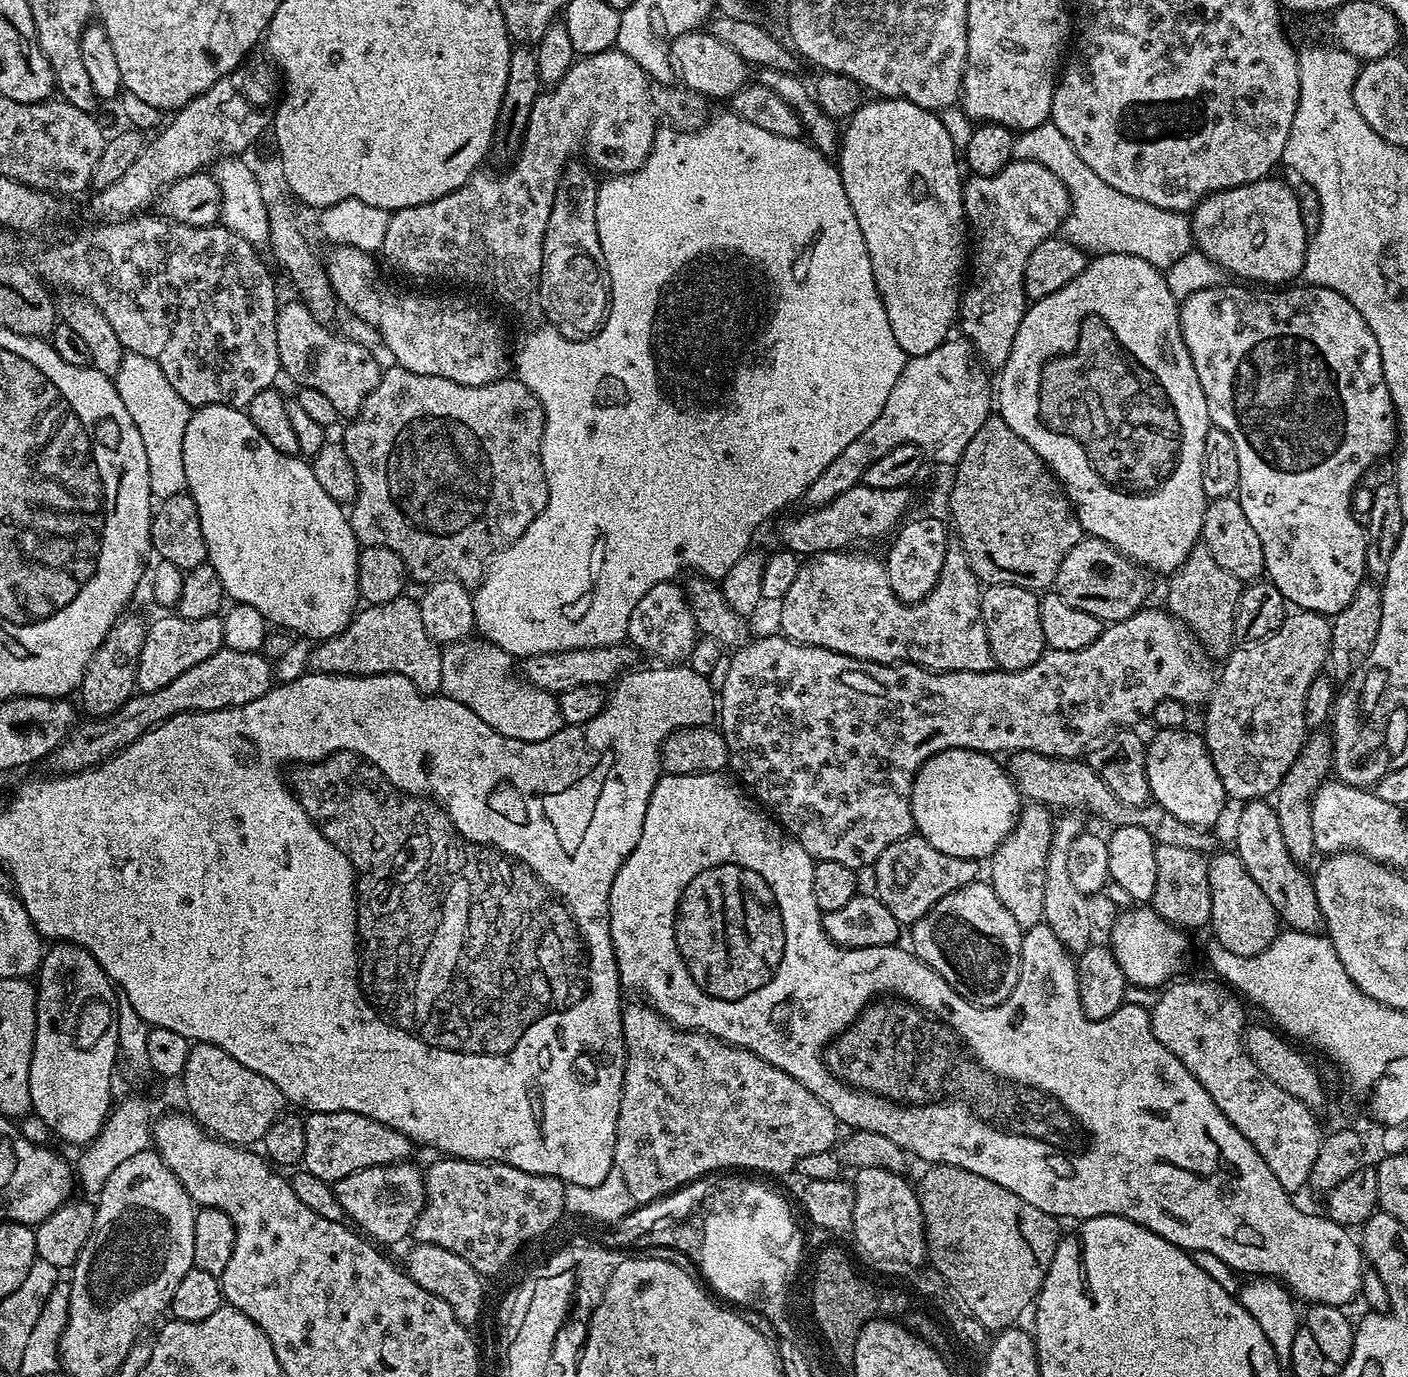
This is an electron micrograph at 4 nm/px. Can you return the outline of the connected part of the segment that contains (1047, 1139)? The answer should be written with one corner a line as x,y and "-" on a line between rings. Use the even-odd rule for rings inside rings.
700,772
697,776
669,776
664,774
661,775
660,781
656,783
650,794
650,802
646,806
646,822
642,822
642,838
638,838
638,846
629,854
626,862
622,862
622,866
610,886
610,898
608,899
610,938
614,946
614,958
618,966
621,989
628,991
629,988
632,992
644,992
643,999
652,1005
652,1009
657,1014
665,1016
676,1028
685,1028
688,1032
704,1032
707,1036
713,1036
726,1044
734,1045
735,1048
750,1050
758,1058
770,1062
770,1066
778,1066
778,1070
782,1070
786,1074
790,1074
790,1078
802,1082
802,1086
806,1086
806,1090
810,1090
810,1094
814,1094
819,1100
826,1102
826,1106
830,1106
830,1110
839,1123
849,1124
854,1130
882,1134
886,1138
890,1138
890,1142
898,1142
898,1146
902,1146
905,1152
911,1154
915,1159
917,1156
920,1160
928,1160
929,1165
953,1164
959,1168
970,1170
974,1174
982,1174
982,1178
990,1178
994,1182
998,1182
998,1186
1006,1186
1006,1190
1018,1194
1018,1198
1022,1198
1022,1202
1030,1202
1030,1206
1038,1206
1038,1210
1046,1210
1046,1214
1057,1218
1069,1216
1073,1222
1089,1220
1095,1216
1124,1216
1128,1220
1133,1220
1150,1230
1154,1230
1154,1234
1166,1238
1174,1246
1193,1254
1209,1252
1210,1255
1217,1256
1226,1267
1233,1268
1236,1272
1253,1272
1250,1274
1256,1278
1275,1278
1283,1283
1293,1297
1308,1300
1309,1305
1329,1304
1339,1308
1348,1306
1348,1303
1355,1296
1357,1299
1361,1295
1362,1267
1360,1268
1360,1260
1362,1249
1357,1237
1338,1222
1329,1220
1327,1215
1315,1216
1314,1213
1303,1212
1298,1205
1292,1204
1293,1197
1284,1189
1282,1182
1278,1182
1278,1178
1274,1178
1270,1166
1266,1166
1266,1162
1262,1162
1262,1154
1258,1154
1258,1150
1254,1150
1254,1146
1250,1146
1250,1142
1246,1142
1246,1138
1242,1138
1242,1134
1238,1134
1238,1130
1234,1130
1230,1118
1226,1118
1226,1114
1222,1114
1222,1110
1218,1110
1218,1106
1214,1106
1214,1098
1210,1098
1210,1094
1206,1094
1206,1086
1202,1086
1202,1082
1198,1082
1198,1078
1194,1078
1194,1074
1190,1074
1190,1070
1186,1070
1186,1066
1182,1066
1182,1062
1178,1062
1178,1058
1174,1054
1170,1054
1170,1050
1166,1050
1166,1046
1162,1046
1162,1042
1158,1042
1158,1038
1154,1038
1152,1013
1147,1007
1125,1003
1117,1012
1110,1014
1110,1018
1102,1018
1101,1020
1092,1020
1084,1013
1080,1001
1080,983
1076,981
1077,961
1074,959
1073,953
1068,952
1066,946
1058,940
1058,934
1054,934
1054,930
1050,930
1048,924
1041,922
1024,932
1018,986
1014,986
1014,990
1010,994
1010,998
1006,998
1006,1002
1002,1002
993,1008
979,1008
970,1002
966,1002
966,998
959,996
933,968
923,964
907,947
904,947
905,949
900,948
901,946
840,948
826,934
824,917
818,902
814,898
814,861
812,856
797,840
792,839
783,827
739,783
736,783
737,785
731,784
726,777
727,775
719,772

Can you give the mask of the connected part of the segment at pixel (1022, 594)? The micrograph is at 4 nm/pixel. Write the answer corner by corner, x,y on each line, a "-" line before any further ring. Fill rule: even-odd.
990,584
981,591
982,622
986,626
986,638
990,642
992,662
997,669
1006,672
1026,670
1026,666
1034,666
1038,658
1046,651
1042,634
1042,614
1040,613
1040,596
1033,589
1009,584

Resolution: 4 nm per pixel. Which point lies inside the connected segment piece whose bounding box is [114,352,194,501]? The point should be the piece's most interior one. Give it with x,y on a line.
160,413

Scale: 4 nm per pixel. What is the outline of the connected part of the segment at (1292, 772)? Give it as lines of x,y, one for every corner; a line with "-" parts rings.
1316,730
1305,739
1298,758
1294,758
1294,766
1286,770
1282,782
1274,793
1274,807
1278,814
1278,826
1282,829
1282,839
1286,845
1286,854
1301,866
1313,863
1312,856
1317,855
1314,846
1314,828
1310,826
1310,810
1312,799
1325,780
1329,779
1332,766
1332,738
1327,731

